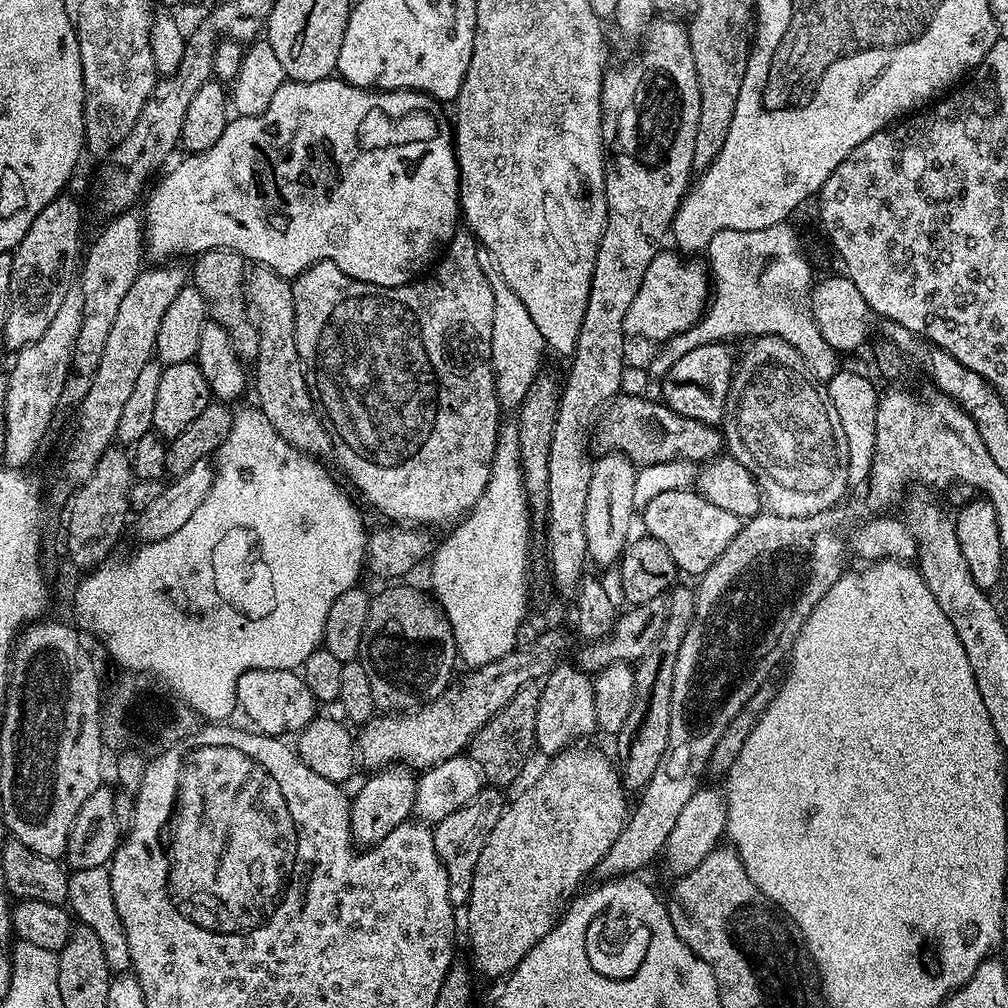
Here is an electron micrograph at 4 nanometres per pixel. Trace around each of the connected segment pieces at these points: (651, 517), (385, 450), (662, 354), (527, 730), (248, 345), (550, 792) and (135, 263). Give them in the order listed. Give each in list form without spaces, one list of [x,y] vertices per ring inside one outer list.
[[[679,488],[666,490],[666,494],[658,494],[658,498],[650,498],[650,502],[642,510],[644,516],[643,531],[654,537],[666,550],[670,550],[670,558],[674,558],[677,569],[681,573],[689,572],[692,578],[698,578],[734,542],[740,533],[741,517],[730,514],[730,510],[722,510],[722,506],[714,506],[706,497],[695,490]]]
[[[457,234],[452,237],[447,248],[444,261],[435,265],[436,273],[429,280],[420,278],[397,288],[382,289],[373,284],[358,282],[342,274],[342,270],[338,270],[338,266],[334,266],[334,262],[329,260],[310,266],[301,276],[292,280],[294,342],[298,342],[298,354],[302,358],[308,393],[312,395],[316,413],[328,432],[334,460],[340,463],[341,470],[352,479],[353,486],[382,515],[389,516],[389,521],[399,522],[404,526],[427,526],[432,530],[444,527],[447,529],[459,524],[476,505],[478,498],[482,498],[482,490],[486,490],[486,482],[490,478],[496,437],[502,427],[502,407],[496,396],[495,374],[492,372],[491,327],[494,326],[495,302],[488,281],[489,273],[484,272],[485,265],[478,260],[478,241],[475,236]]]
[[[782,222],[763,230],[720,230],[714,234],[706,249],[712,281],[710,307],[692,327],[670,337],[657,349],[650,362],[650,372],[656,380],[663,379],[674,362],[690,350],[734,336],[782,338],[800,352],[809,371],[822,382],[839,371],[839,353],[823,338],[807,304],[814,277],[790,225]]]
[[[531,683],[522,686],[514,698],[502,706],[500,710],[481,729],[479,729],[470,743],[470,757],[473,763],[480,769],[483,779],[489,785],[501,790],[507,789],[507,784],[512,784],[520,776],[520,771],[524,768],[524,759],[528,756],[528,751],[536,748],[536,719],[538,718],[538,702],[540,701],[540,684]]]
[[[215,248],[199,253],[195,260],[196,265],[193,266],[192,272],[190,268],[190,284],[198,290],[198,294],[202,294],[210,319],[218,322],[222,330],[226,330],[239,360],[255,361],[258,354],[258,330],[252,325],[252,317],[248,315],[248,304],[244,300],[244,257],[230,248]]]
[[[572,746],[567,750],[551,757],[552,765],[517,798],[505,807],[504,813],[498,818],[494,830],[490,830],[488,840],[482,846],[482,854],[478,854],[478,866],[474,870],[474,882],[472,883],[472,893],[466,905],[468,911],[468,940],[472,943],[472,964],[471,967],[484,976],[500,976],[504,978],[511,973],[522,962],[524,955],[545,936],[557,923],[562,909],[573,899],[576,887],[584,880],[587,872],[590,874],[597,871],[597,864],[608,853],[619,832],[623,830],[629,817],[630,804],[626,795],[626,788],[622,783],[622,776],[619,771],[612,769],[612,764],[596,748],[580,748],[584,746]]]
[[[125,210],[123,213],[121,213],[120,216],[111,217],[111,219],[109,219],[105,224],[108,225],[106,225],[105,228],[101,230],[100,237],[98,237],[97,240],[89,246],[89,248],[87,245],[86,251],[82,256],[82,267],[78,272],[78,287],[80,289],[80,293],[82,294],[82,298],[84,299],[84,321],[82,322],[80,333],[76,339],[76,350],[72,353],[72,363],[74,365],[75,371],[77,373],[80,371],[81,374],[84,375],[84,378],[91,377],[92,373],[98,370],[98,362],[102,362],[102,350],[106,350],[106,337],[108,337],[110,334],[110,326],[114,326],[114,317],[118,315],[118,310],[122,303],[122,298],[126,298],[126,290],[130,290],[130,286],[134,286],[134,278],[138,278],[138,274],[142,270],[142,263],[140,264],[140,256],[142,260],[142,253],[146,248],[144,243],[144,221],[139,211],[131,212],[131,210]]]

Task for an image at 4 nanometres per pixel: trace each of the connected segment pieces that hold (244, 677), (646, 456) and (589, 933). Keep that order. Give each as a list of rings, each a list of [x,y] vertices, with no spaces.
[[[251,668],[246,670],[238,678],[236,703],[239,711],[241,713],[244,711],[252,719],[251,727],[255,731],[265,736],[275,736],[277,738],[287,737],[287,732],[300,733],[318,715],[318,709],[316,709],[318,708],[318,702],[314,698],[314,694],[310,694],[310,686],[306,686],[303,675],[292,670],[278,670],[277,668]]]
[[[617,395],[615,400],[605,407],[595,425],[594,444],[595,447],[597,444],[601,453],[622,452],[624,456],[632,460],[633,464],[644,467],[672,460],[689,460],[692,463],[700,464],[715,459],[723,451],[723,433],[715,425],[678,415],[670,410],[666,404],[658,400],[653,403],[640,396],[624,395]]]
[[[638,878],[605,879],[593,892],[583,893],[580,899],[580,944],[584,944],[584,960],[588,960],[588,968],[600,976],[600,980],[608,980],[608,984],[628,984],[628,980],[636,980],[640,976],[640,968],[648,964],[648,952],[652,952],[652,940],[656,940],[656,932],[676,932],[668,913],[667,903],[659,900]]]

